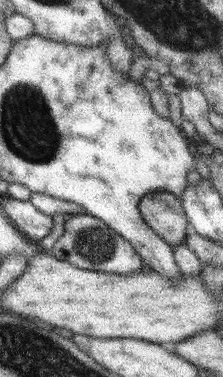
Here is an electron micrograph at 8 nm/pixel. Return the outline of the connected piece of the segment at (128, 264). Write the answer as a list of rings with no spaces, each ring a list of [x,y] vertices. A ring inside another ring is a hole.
[[[88,213],[70,215],[63,224],[64,230],[52,247],[51,255],[83,270],[102,273],[131,274],[145,266],[136,249],[103,220]]]

